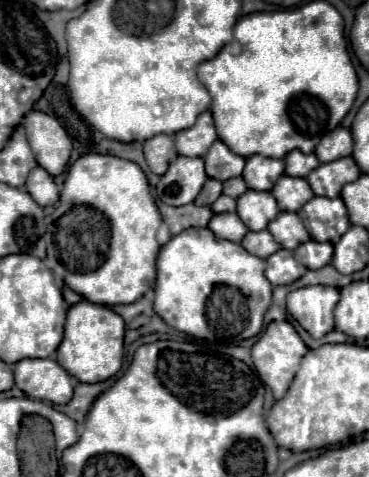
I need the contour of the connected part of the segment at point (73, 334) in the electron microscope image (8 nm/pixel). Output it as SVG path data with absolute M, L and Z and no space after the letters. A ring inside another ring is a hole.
M80 301L68 309L64 339L58 347L56 361L82 383L100 383L116 375L124 357L124 319L110 307Z

